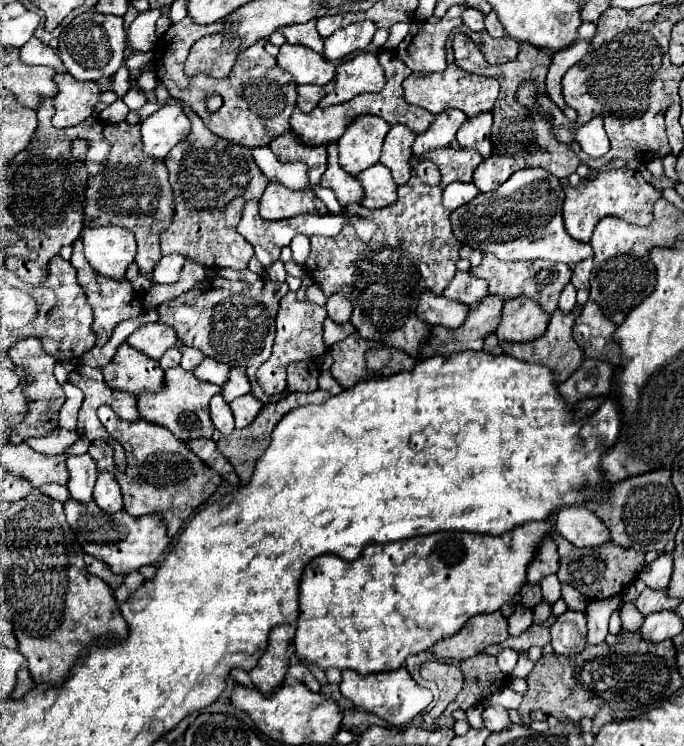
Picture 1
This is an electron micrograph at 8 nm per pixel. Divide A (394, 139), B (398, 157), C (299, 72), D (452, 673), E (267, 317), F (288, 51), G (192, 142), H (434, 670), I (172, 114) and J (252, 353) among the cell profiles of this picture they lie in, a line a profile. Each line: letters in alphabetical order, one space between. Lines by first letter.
A B
C F
D H
E J
G
I

